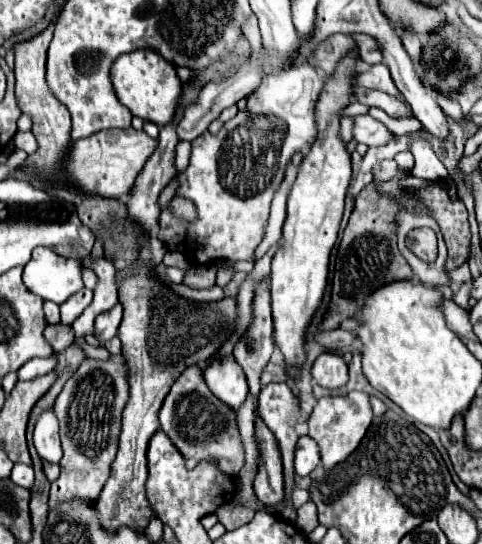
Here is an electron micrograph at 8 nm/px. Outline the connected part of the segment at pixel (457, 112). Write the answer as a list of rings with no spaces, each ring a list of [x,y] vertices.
[[[436,90],[436,94],[437,102],[442,110],[445,112],[445,114],[463,125],[464,119],[458,101],[455,101],[449,96],[442,95],[438,90]]]

